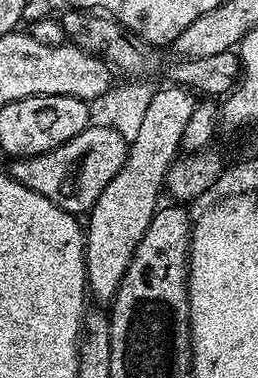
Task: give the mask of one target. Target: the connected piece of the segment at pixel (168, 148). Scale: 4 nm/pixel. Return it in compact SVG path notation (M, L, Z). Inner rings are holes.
M181 86L161 87L150 101L141 121L138 135L129 143L125 164L116 178L100 194L100 199L90 210L86 222L86 274L91 297L111 301L135 248L151 223L152 216L160 205L167 172L179 155L185 125L196 105L195 97ZM126 180L126 186L121 182Z

